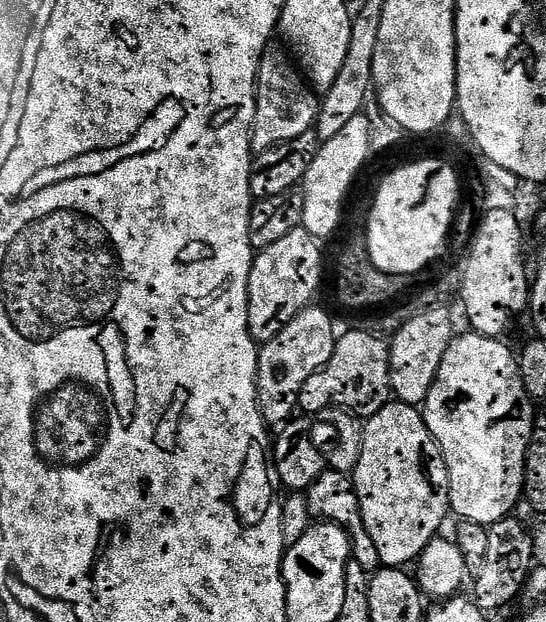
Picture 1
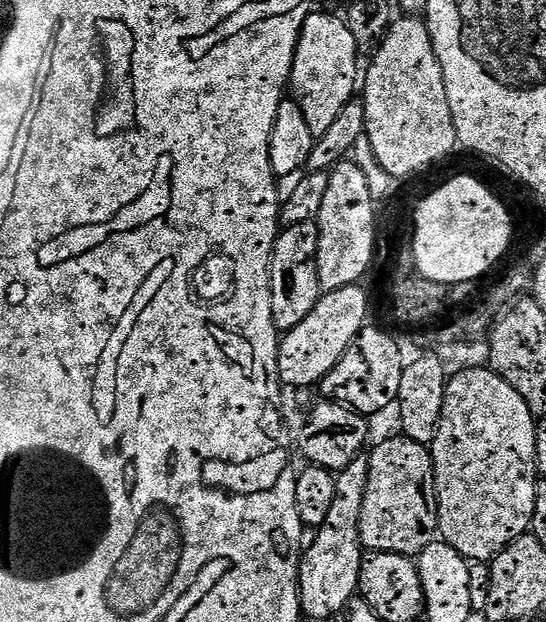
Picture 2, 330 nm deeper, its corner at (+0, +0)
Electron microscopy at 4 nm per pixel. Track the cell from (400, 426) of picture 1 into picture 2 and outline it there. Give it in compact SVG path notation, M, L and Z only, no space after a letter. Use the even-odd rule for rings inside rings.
M403 434L382 441L368 456L368 485L360 519L361 545L368 552L397 552L399 556L412 558L437 539L439 526L440 505L436 499L436 468L432 465L431 451Z

